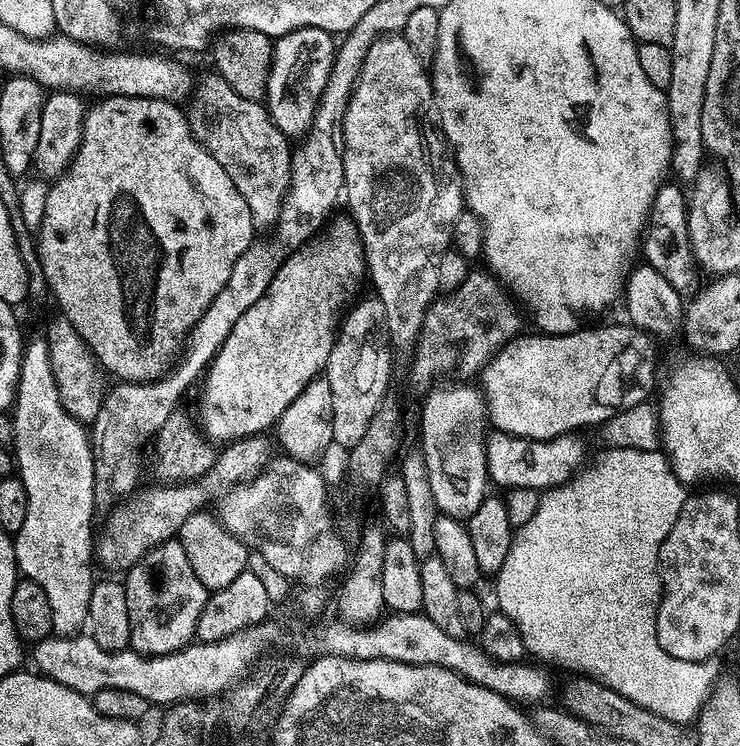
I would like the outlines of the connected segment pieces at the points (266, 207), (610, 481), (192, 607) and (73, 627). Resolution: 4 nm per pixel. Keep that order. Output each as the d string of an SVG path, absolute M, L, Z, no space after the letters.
M211 74L204 80L204 97L200 105L190 112L192 133L204 145L204 149L230 174L230 182L238 186L238 194L246 198L246 206L250 206L250 218L253 229L275 229L280 222L280 211L288 194L288 183L292 181L292 162L294 152L288 149L289 139L280 132L276 123L270 118L267 107L259 100L242 98L230 90L230 86L218 74Z
M612 448L601 458L596 468L581 471L568 483L558 488L549 488L541 495L538 514L526 522L526 526L515 529L510 554L506 554L506 562L502 562L500 571L495 573L496 600L499 611L505 612L518 626L522 634L522 642L526 642L528 656L537 661L549 660L552 664L562 664L566 668L574 668L576 673L588 678L598 678L600 683L613 688L618 694L630 698L630 702L638 702L638 706L646 706L646 710L654 710L654 714L662 714L662 718L670 718L670 722L688 726L699 717L700 711L708 704L714 689L717 687L716 675L720 668L715 659L683 660L674 658L662 650L656 633L656 611L660 608L662 585L660 582L660 547L666 542L666 534L678 522L678 514L682 514L682 506L686 499L685 485L681 484L672 472L671 459L663 451L634 450L633 448Z
M179 539L167 540L149 550L133 568L127 569L122 583L126 590L126 610L130 610L131 647L143 656L165 656L186 648L196 635L198 614L206 606L208 589L198 582L186 550Z
M43 335L36 336L32 341L25 343L20 357L20 380L16 384L16 399L14 407L10 412L12 422L12 444L14 445L14 468L18 473L18 479L22 486L26 486L26 522L22 522L22 530L14 533L14 543L16 546L16 566L17 569L27 579L38 582L42 586L42 591L50 598L50 614L52 615L52 631L58 636L74 636L81 631L80 627L88 624L88 611L90 610L90 594L94 583L92 576L92 560L94 564L94 540L92 544L92 516L96 512L94 506L94 462L96 457L92 454L92 441L85 425L79 424L77 420L64 409L62 398L58 392L58 386L54 382L54 370L50 366L50 350L48 341Z

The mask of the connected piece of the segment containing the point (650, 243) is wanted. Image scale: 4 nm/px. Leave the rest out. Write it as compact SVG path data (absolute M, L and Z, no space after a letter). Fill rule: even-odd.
M661 183L655 189L656 196L651 197L652 211L648 214L647 228L642 236L643 259L651 268L658 270L658 274L662 274L662 278L666 278L666 282L670 282L674 290L688 294L697 287L698 267L693 260L691 244L688 241L686 192L680 189L683 187L679 183L668 183Z

